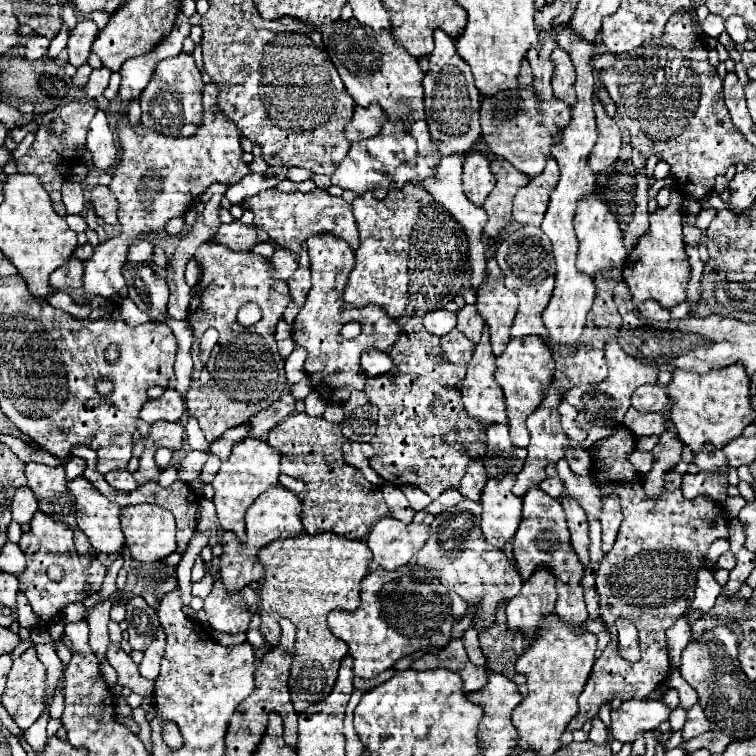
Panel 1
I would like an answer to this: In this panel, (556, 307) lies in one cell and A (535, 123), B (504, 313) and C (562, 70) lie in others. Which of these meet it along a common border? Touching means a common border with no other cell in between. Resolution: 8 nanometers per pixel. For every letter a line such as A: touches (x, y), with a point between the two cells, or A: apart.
A: touches (561, 130)
B: apart
C: touches (574, 71)

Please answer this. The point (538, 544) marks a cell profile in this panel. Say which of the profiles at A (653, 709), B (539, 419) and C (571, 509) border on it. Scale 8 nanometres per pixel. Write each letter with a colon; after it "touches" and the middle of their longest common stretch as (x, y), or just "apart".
A: apart
B: touches (529, 489)
C: touches (570, 534)

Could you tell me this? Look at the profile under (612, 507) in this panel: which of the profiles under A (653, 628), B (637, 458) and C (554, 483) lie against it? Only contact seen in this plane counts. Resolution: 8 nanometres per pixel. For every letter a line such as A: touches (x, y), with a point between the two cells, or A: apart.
A: touches (621, 519)
B: apart
C: apart

